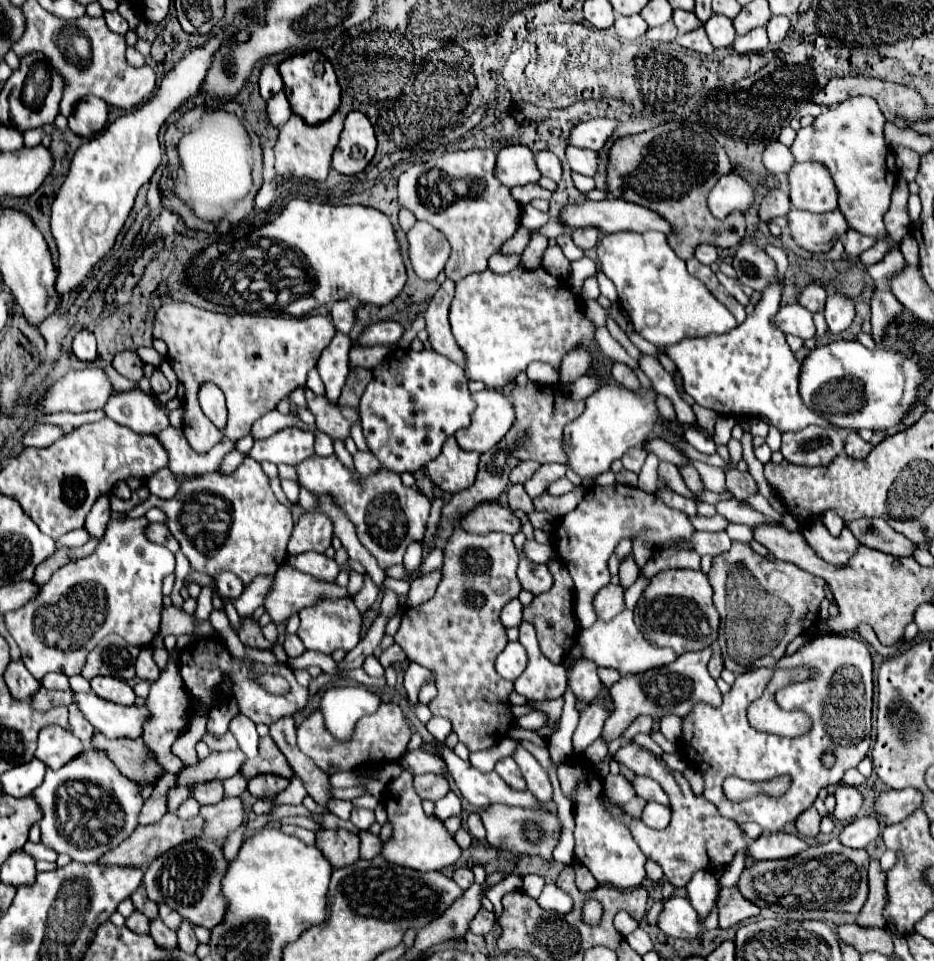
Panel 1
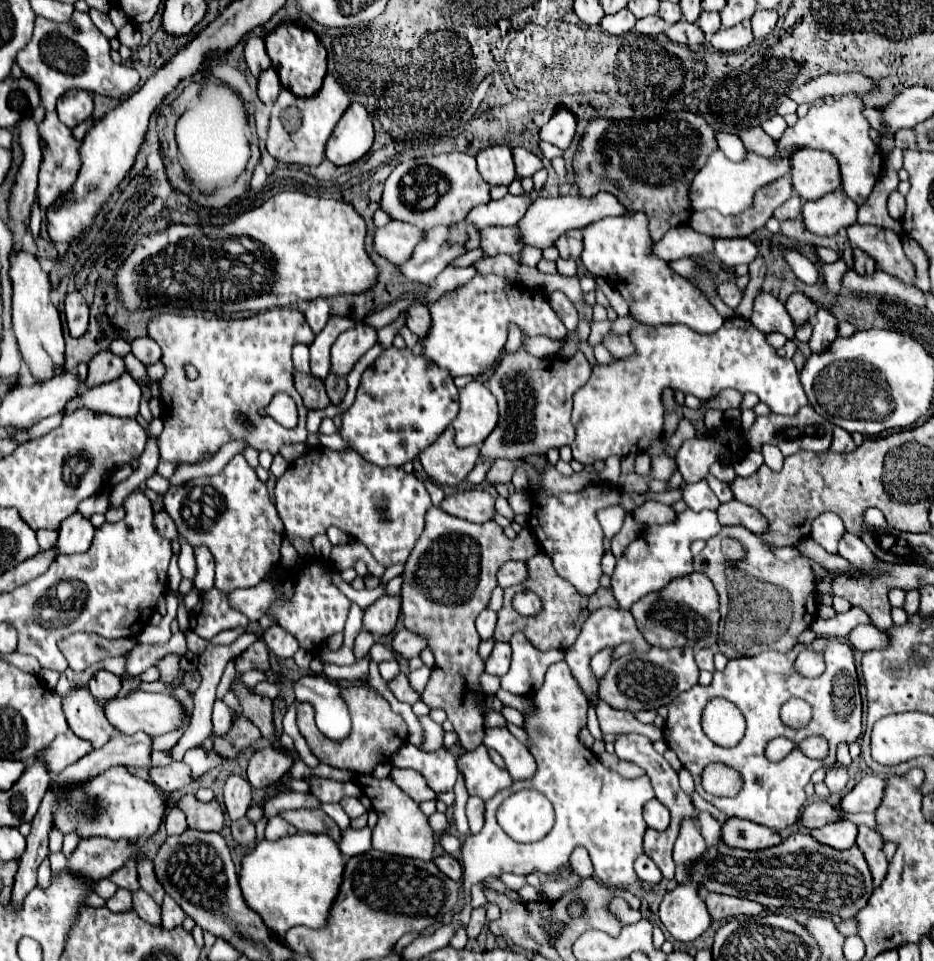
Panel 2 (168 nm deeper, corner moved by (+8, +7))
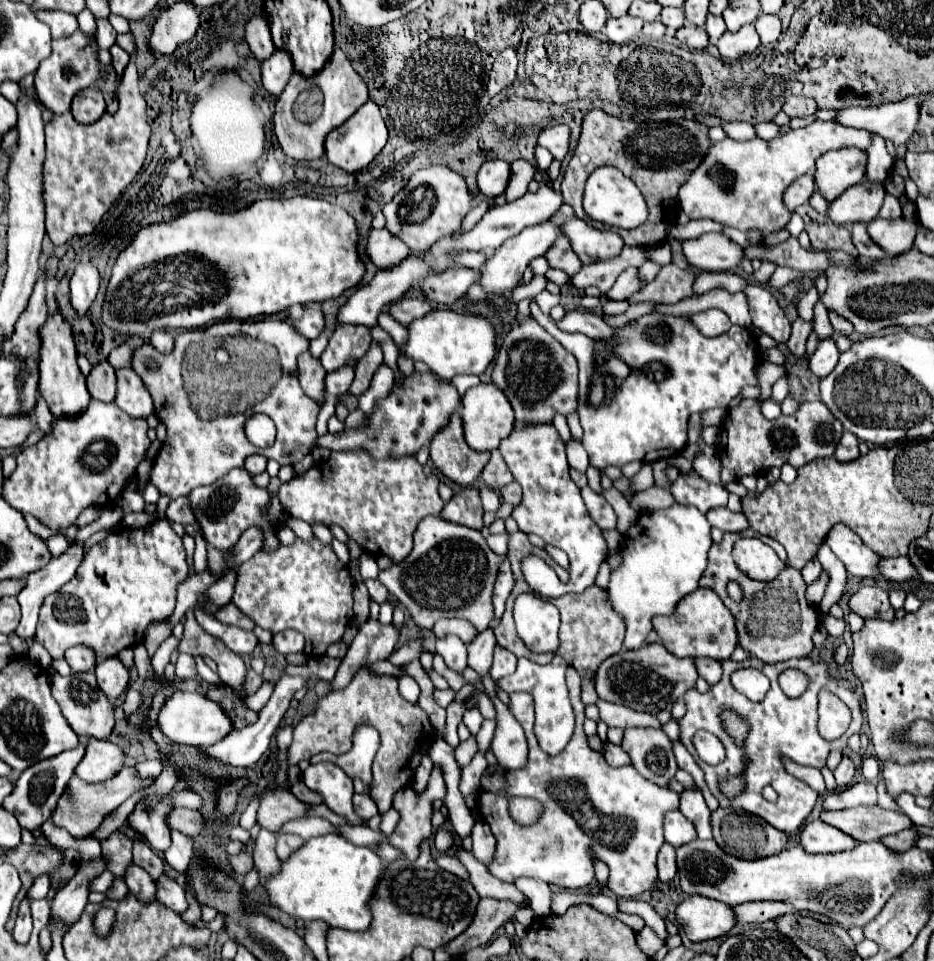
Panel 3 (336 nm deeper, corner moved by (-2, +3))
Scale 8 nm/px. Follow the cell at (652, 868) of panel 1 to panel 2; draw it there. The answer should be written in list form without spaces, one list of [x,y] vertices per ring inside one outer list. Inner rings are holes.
[[[644,853],[635,860],[634,869],[640,880],[651,884],[658,884],[663,878],[656,864]]]

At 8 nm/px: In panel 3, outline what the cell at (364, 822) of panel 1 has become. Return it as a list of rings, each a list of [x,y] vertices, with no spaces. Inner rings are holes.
[[[355,794],[353,796],[353,806],[355,806],[357,816],[363,818],[363,820],[377,814],[377,806],[375,806],[375,802],[373,802],[373,798],[369,794]]]

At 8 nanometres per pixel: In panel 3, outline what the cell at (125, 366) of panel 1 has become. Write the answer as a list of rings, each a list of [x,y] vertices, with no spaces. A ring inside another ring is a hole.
[[[107,360],[99,362],[91,370],[91,374],[87,376],[87,390],[93,400],[113,402],[117,390],[117,376],[115,376],[115,368]]]

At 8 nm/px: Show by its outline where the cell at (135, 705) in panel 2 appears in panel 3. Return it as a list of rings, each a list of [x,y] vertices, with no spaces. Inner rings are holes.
[[[175,692],[173,696],[169,696],[159,708],[157,726],[171,742],[187,744],[187,746],[201,746],[201,748],[215,744],[217,740],[225,738],[233,730],[231,720],[225,716],[219,704],[215,704],[207,696],[201,696],[199,692]]]

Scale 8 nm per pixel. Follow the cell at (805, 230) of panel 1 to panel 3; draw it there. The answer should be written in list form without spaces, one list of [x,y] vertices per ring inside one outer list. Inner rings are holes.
[[[861,180],[859,184],[851,186],[829,204],[827,216],[837,226],[855,222],[869,224],[871,220],[877,218],[879,208],[883,204],[883,196],[885,196],[883,184],[869,184],[867,180]]]

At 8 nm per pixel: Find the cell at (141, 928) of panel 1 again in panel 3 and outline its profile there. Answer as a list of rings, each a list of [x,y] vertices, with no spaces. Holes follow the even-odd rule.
[[[115,878],[111,890],[107,892],[107,898],[109,898],[109,900],[125,900],[127,894],[129,894],[129,888],[127,888],[125,880],[117,880],[117,878]]]

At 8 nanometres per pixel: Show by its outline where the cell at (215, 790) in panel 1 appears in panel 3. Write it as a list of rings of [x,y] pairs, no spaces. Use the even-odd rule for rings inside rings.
[[[123,766],[121,772],[113,780],[99,782],[99,784],[87,784],[83,780],[77,780],[77,776],[73,776],[67,790],[63,792],[61,802],[57,804],[57,810],[53,812],[51,820],[53,820],[53,824],[65,828],[73,838],[85,838],[101,824],[105,814],[109,814],[111,810],[121,806],[135,792],[141,792],[141,790],[153,786],[153,784],[155,784],[155,778],[145,778],[143,780],[133,766]]]

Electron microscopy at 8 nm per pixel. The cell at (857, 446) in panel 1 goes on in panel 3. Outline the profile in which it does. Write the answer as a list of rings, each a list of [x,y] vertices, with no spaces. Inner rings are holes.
[[[843,432],[841,440],[839,440],[839,446],[835,450],[835,458],[839,462],[851,462],[851,460],[857,460],[859,458],[859,448],[857,448],[859,440],[857,436],[853,436],[851,432]]]

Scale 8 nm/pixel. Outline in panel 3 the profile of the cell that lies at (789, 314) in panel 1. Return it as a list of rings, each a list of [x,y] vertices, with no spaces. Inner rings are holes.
[[[749,284],[745,294],[749,300],[753,326],[777,342],[787,342],[791,334],[791,322],[787,320],[783,308],[777,304],[775,296],[759,284]]]

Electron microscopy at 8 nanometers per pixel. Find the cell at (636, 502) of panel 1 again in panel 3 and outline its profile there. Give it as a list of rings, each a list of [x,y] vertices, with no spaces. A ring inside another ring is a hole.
[[[529,424],[515,428],[505,440],[501,440],[499,450],[513,472],[515,480],[523,488],[523,500],[513,510],[513,518],[521,532],[533,532],[545,540],[545,544],[557,546],[569,556],[571,578],[563,592],[583,592],[595,584],[599,566],[607,558],[607,542],[599,526],[591,520],[579,488],[565,472],[565,446],[553,424]]]

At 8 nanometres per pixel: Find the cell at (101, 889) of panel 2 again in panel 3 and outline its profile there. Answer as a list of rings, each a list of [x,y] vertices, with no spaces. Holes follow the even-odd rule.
[[[107,869],[105,874],[101,874],[101,876],[97,876],[97,878],[91,881],[89,889],[91,892],[103,892],[105,894],[105,890],[109,890],[109,886],[113,886],[113,880],[115,880],[113,872]]]

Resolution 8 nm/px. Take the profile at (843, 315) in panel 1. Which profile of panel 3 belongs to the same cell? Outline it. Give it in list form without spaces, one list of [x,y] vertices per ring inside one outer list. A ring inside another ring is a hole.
[[[825,338],[825,340],[821,340],[821,344],[815,350],[815,354],[811,356],[809,368],[819,378],[823,378],[823,376],[827,376],[837,366],[837,360],[839,360],[839,350],[837,350],[835,340],[833,338]]]

